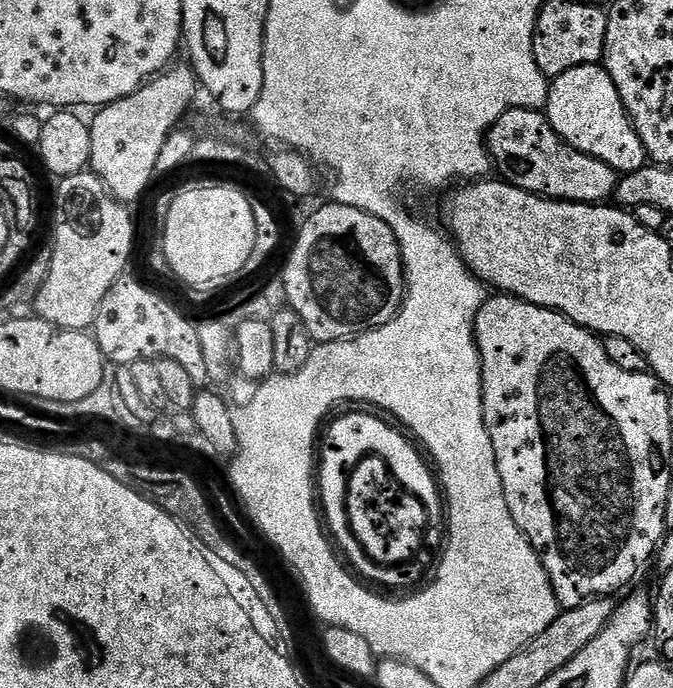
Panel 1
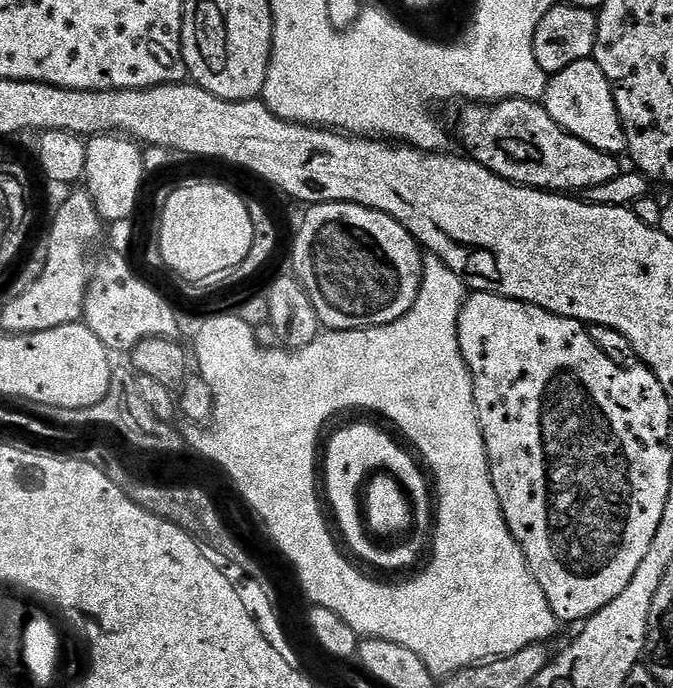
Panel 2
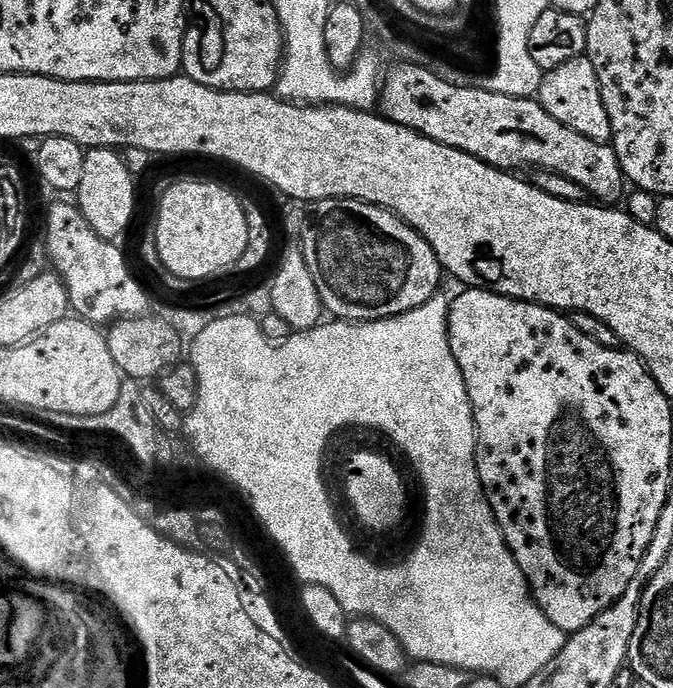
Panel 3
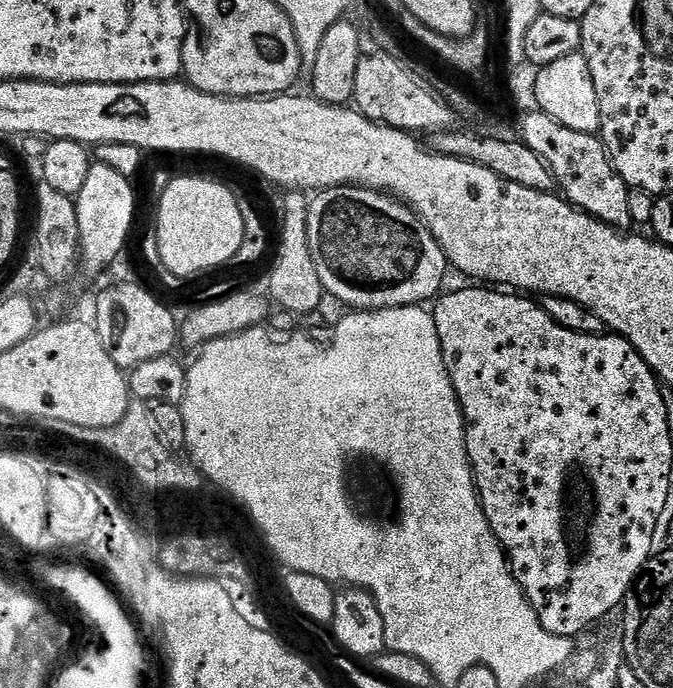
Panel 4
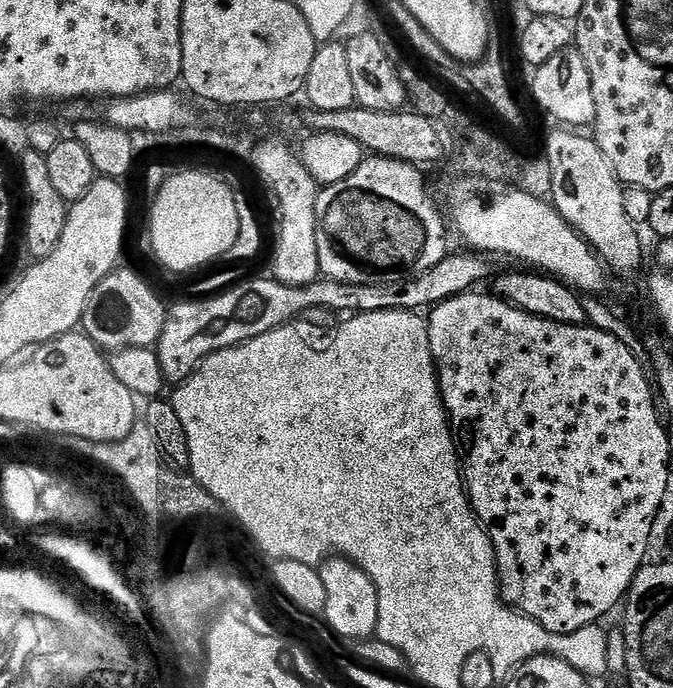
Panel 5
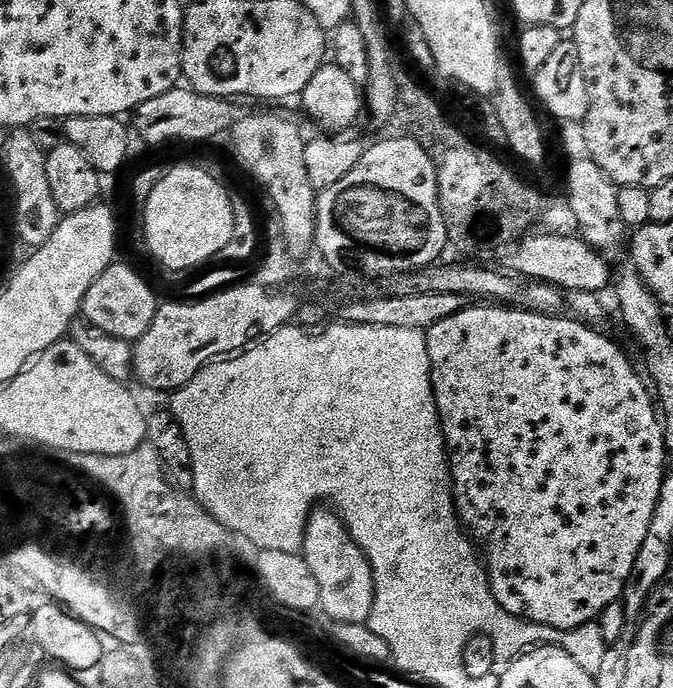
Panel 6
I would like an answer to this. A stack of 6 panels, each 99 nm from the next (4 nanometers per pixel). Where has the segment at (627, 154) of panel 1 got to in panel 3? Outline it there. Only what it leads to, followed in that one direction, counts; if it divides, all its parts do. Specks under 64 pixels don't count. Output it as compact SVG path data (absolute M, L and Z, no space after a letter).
M587 55L574 58L570 62L562 62L562 66L543 73L538 102L555 120L562 122L562 126L570 126L570 130L586 138L594 138L594 142L606 144L611 141L610 118L606 114L606 106L602 106L598 74L594 74L594 66Z

